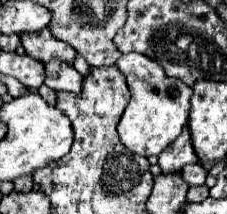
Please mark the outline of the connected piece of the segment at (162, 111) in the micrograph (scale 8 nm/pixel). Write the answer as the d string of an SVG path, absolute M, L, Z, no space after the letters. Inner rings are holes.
M136 52L122 54L116 66L126 76L126 84L132 92L130 104L126 106L118 122L120 140L134 154L158 156L172 140L180 136L188 118L192 88L178 78L168 78L164 68L156 60L150 60L148 56L142 56Z

